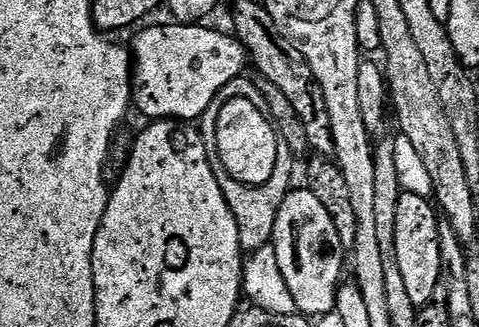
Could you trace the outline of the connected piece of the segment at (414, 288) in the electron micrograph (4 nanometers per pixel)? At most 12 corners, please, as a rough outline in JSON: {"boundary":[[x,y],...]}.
{"boundary":[[403,194],[394,260],[416,305],[430,305],[442,277],[439,212]]}

